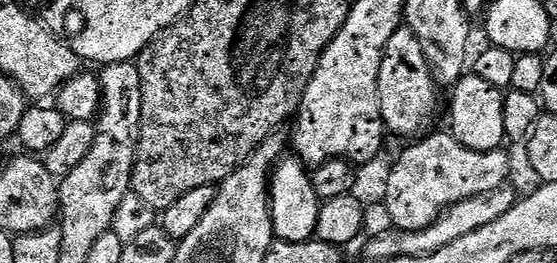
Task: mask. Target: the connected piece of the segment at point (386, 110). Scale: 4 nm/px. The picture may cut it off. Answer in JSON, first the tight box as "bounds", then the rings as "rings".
{"bounds":[378,27,438,138],"rings":[[[401,27],[384,48],[378,91],[384,123],[389,134],[401,133],[404,137],[415,138],[423,134],[429,128],[427,125],[436,117],[438,81],[434,76],[433,66],[432,69],[428,66],[427,52],[429,53],[429,50],[425,42],[410,27]]]}

